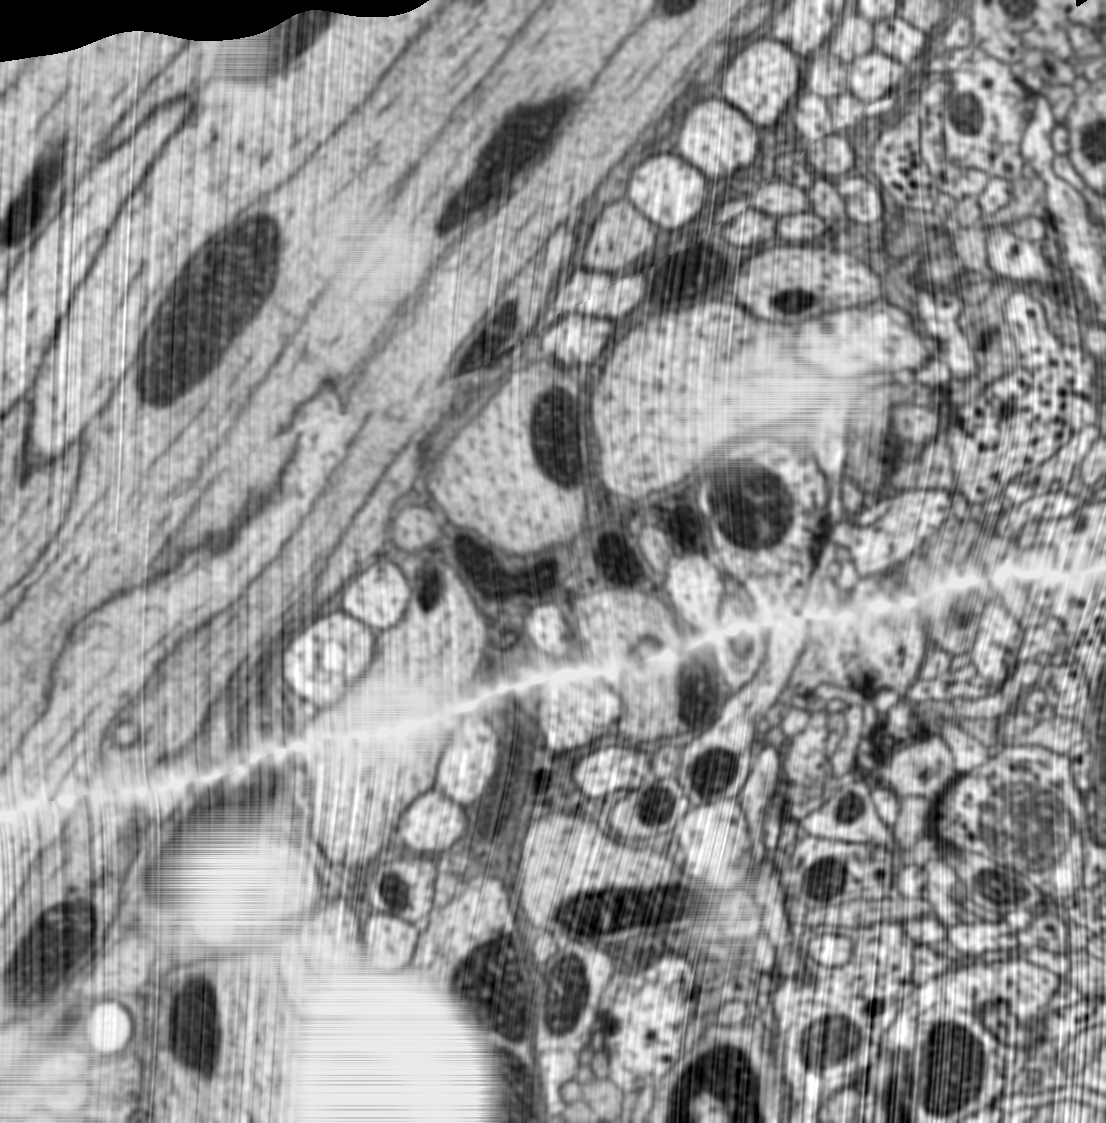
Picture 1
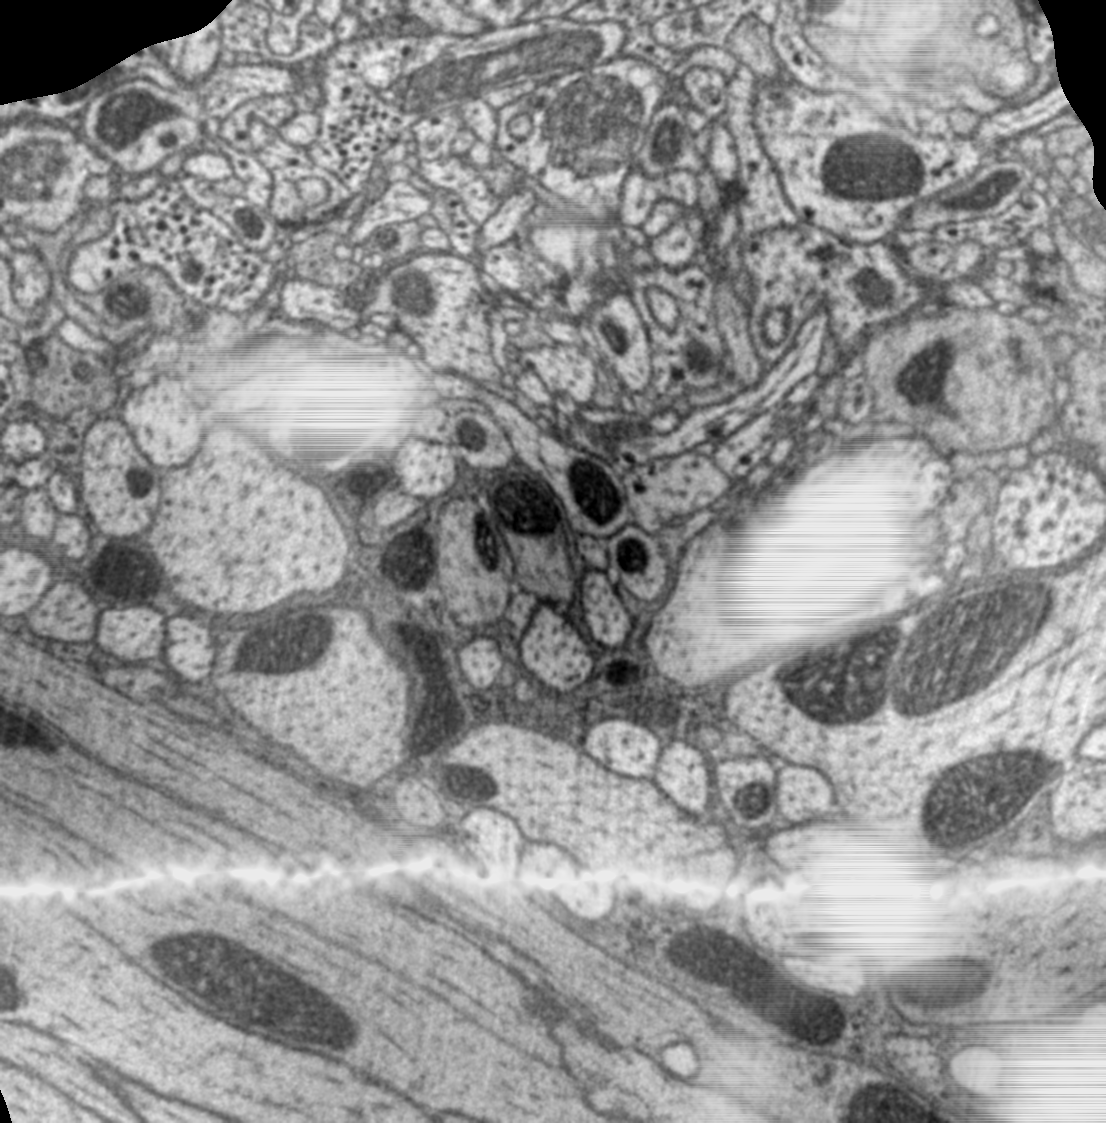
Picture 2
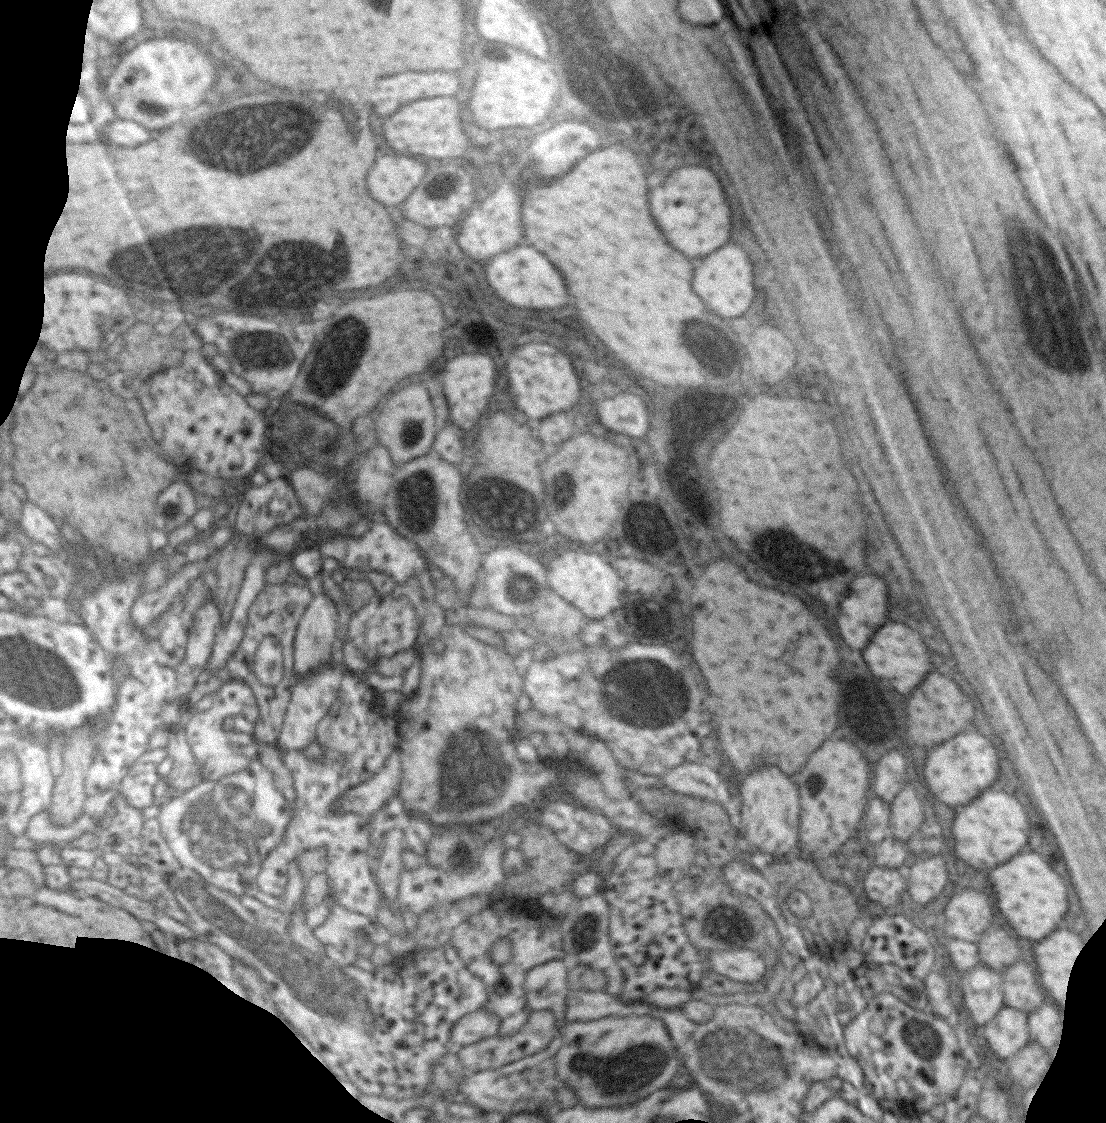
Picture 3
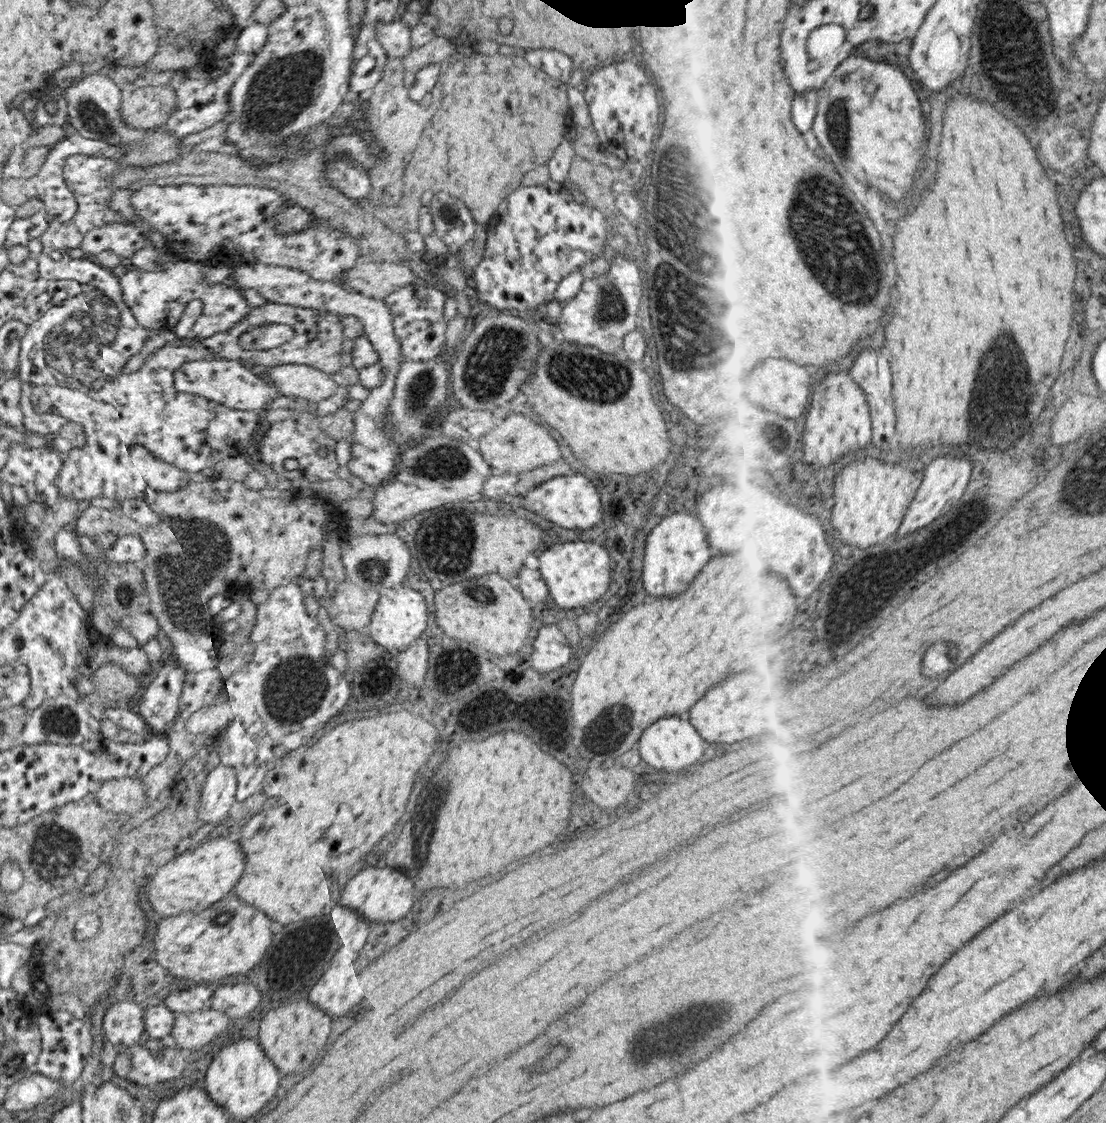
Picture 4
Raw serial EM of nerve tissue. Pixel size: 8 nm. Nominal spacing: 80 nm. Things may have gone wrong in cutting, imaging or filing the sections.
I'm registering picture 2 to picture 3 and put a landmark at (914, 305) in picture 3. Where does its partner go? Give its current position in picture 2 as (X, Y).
(357, 915)

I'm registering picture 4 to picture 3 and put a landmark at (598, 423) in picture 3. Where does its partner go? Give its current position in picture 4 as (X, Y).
(537, 622)

